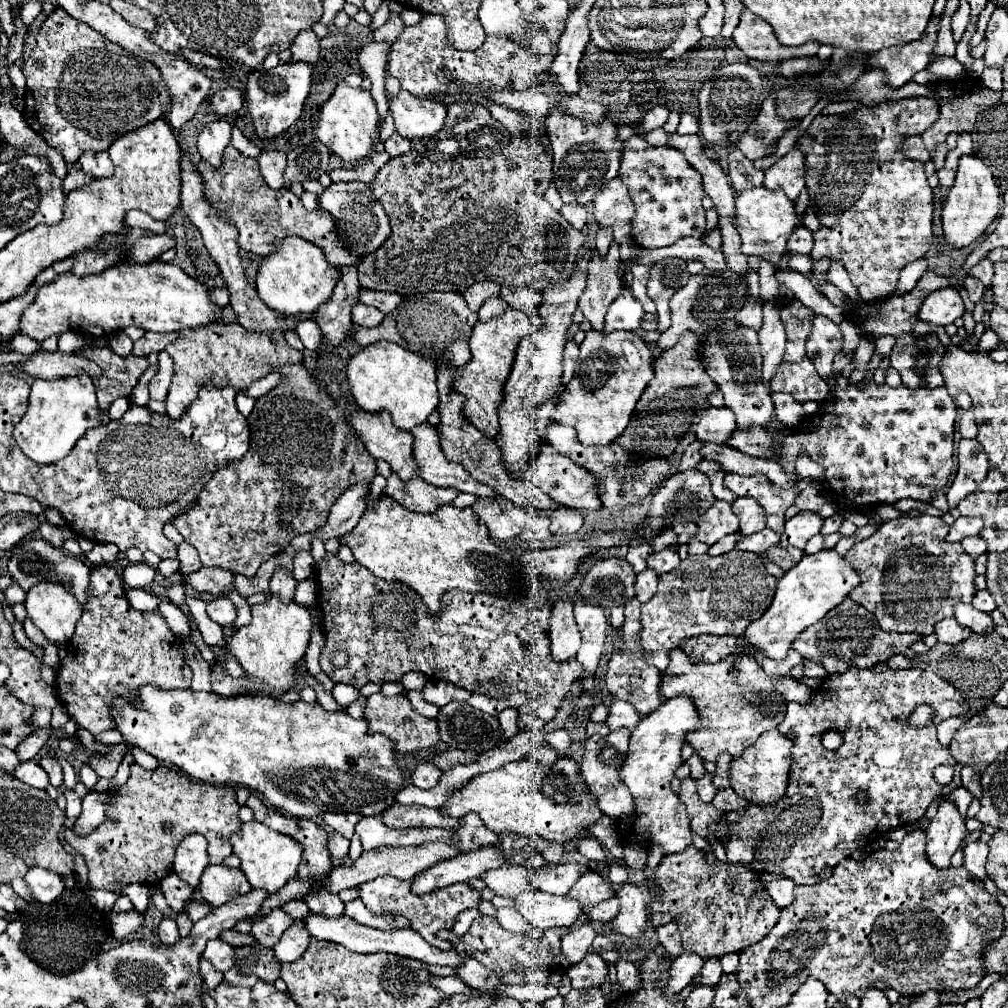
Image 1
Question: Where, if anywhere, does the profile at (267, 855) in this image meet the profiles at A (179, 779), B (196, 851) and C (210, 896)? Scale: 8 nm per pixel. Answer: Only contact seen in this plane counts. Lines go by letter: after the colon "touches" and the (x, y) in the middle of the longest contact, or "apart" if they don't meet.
A: touches (229, 837)
B: apart
C: touches (245, 877)

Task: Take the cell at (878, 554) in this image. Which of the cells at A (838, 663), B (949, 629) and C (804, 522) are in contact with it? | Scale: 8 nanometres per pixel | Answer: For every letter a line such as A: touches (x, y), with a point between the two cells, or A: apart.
A: touches (879, 623)
B: touches (940, 620)
C: apart

